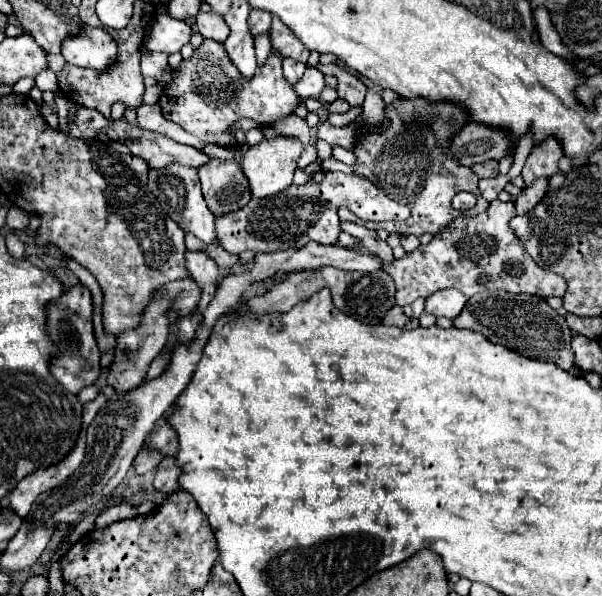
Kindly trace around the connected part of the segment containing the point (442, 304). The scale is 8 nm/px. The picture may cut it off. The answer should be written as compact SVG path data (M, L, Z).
M449 288L449 290L441 290L435 292L435 296L427 298L425 304L425 312L433 314L433 316L445 316L449 320L455 320L455 316L459 316L459 312L465 308L467 298L463 296L463 292Z

